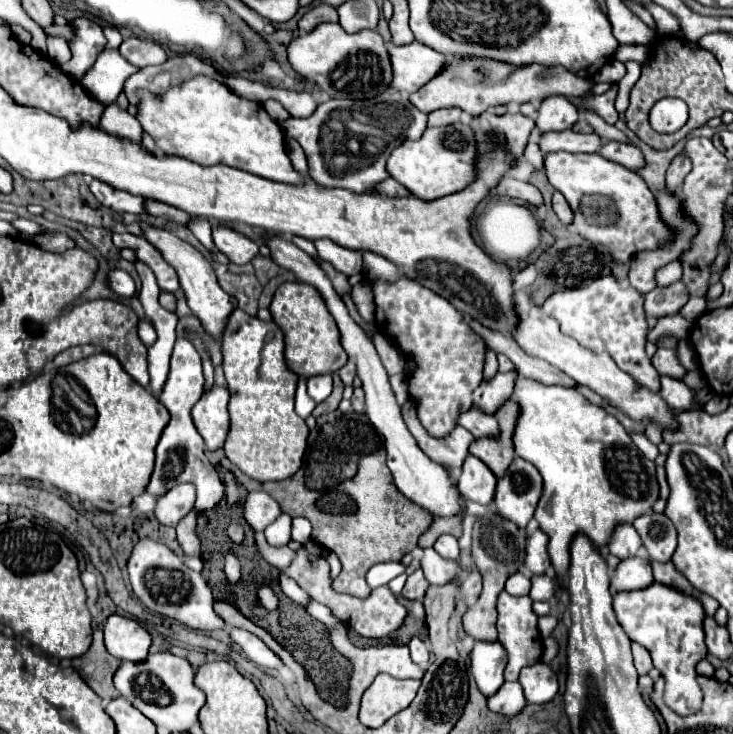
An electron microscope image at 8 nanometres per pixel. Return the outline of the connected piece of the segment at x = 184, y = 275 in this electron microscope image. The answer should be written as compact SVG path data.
M143 225L143 231L145 231L145 237L149 239L149 243L153 243L161 255L165 257L165 261L169 265L173 265L173 269L177 271L179 275L179 283L181 283L181 289L185 291L185 297L187 297L187 305L191 307L193 315L197 315L205 327L205 331L213 337L221 337L223 329L225 329L225 319L231 315L231 311L237 307L237 299L227 295L219 283L217 283L217 277L215 277L215 271L211 267L211 263L195 249L191 247L189 243L177 239L175 235L171 235L169 231L165 229L157 229L157 227L149 227L149 225Z

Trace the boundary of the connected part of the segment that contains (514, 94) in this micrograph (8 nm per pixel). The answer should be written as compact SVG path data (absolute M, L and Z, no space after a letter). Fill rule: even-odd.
M459 59L457 65L447 67L437 79L431 79L425 87L409 95L409 101L423 113L431 113L443 107L461 107L469 115L481 115L489 105L499 103L539 103L551 95L579 97L585 93L585 81L565 67L525 65L509 67L505 63L491 63L489 59Z

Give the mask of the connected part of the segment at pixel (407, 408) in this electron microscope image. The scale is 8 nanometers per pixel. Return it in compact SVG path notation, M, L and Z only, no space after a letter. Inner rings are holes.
M411 399L401 407L401 413L403 413L403 421L405 421L407 429L417 439L423 453L429 455L433 461L437 461L437 463L445 465L447 469L451 469L453 475L457 475L457 471L461 469L465 457L469 455L469 445L475 441L473 435L469 435L469 431L465 431L463 427L457 427L453 431L453 435L449 435L449 439L433 439L421 427L421 423L415 415L415 403Z

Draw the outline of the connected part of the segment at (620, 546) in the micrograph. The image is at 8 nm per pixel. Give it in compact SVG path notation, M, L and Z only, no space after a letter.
M617 523L617 527L613 527L613 533L609 537L607 551L611 555L617 555L619 559L627 559L637 555L639 549L641 549L641 539L635 527L631 523Z

